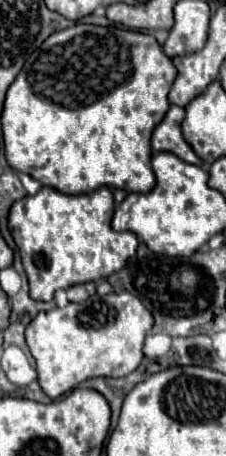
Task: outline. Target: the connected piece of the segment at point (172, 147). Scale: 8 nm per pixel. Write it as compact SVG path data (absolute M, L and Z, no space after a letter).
M170 106L164 120L154 128L152 148L154 152L172 152L180 160L200 166L202 160L194 154L190 144L186 144L186 140L182 138L182 132L180 132L182 120L184 120L184 108Z

